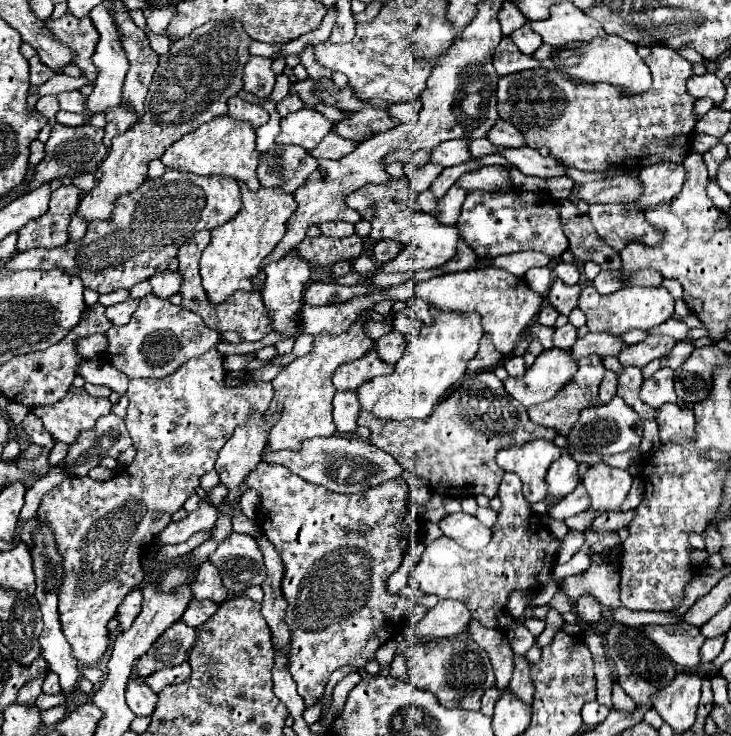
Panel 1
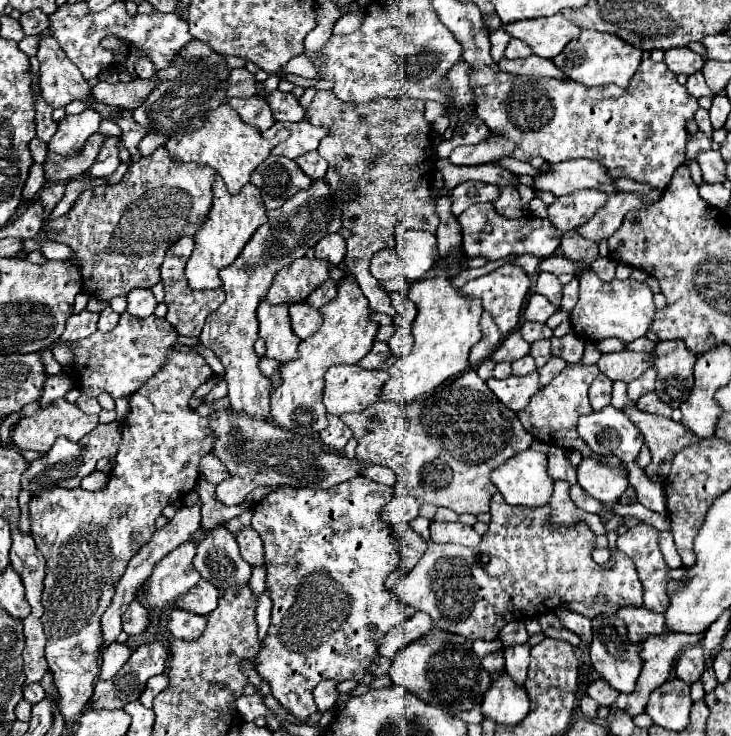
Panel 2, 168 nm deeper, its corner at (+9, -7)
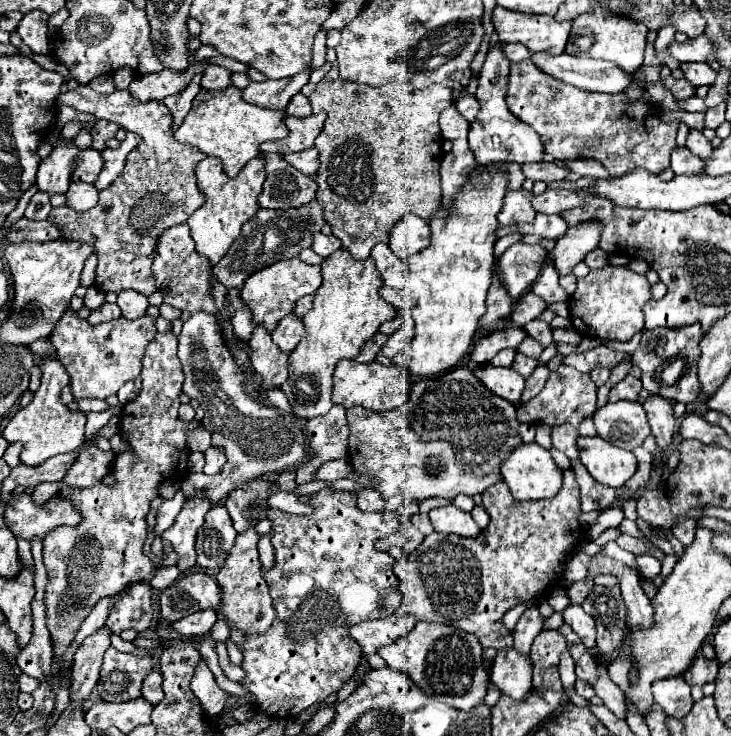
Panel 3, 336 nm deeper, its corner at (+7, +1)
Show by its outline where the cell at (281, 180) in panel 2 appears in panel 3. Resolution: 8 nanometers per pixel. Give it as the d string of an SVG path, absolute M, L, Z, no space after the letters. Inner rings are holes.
M279 152L261 154L265 162L265 184L259 196L261 208L299 208L307 204L317 194L317 184L313 176L301 174L291 164L283 160Z

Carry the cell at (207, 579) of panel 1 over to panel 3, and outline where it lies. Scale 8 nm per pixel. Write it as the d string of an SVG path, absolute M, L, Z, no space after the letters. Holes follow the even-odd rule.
M205 572L181 576L167 590L161 592L161 616L175 622L199 610L217 608L221 588L217 580Z

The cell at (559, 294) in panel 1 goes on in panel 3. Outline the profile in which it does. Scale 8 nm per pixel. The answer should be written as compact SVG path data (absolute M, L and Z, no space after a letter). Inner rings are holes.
M527 292L527 294L515 304L515 310L513 310L513 314L511 314L511 320L513 320L515 326L523 328L527 322L539 318L539 314L541 314L545 308L547 308L547 302L545 302L541 296Z

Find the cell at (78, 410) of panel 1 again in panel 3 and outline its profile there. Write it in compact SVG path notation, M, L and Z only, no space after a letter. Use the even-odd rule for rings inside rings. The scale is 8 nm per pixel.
M45 358L41 362L41 370L43 370L41 388L35 392L35 398L31 400L31 404L21 408L3 430L3 438L7 442L23 444L21 462L27 466L37 466L51 456L57 456L63 452L73 452L85 442L87 416L83 412L69 410L69 406L65 406L61 402L61 388L69 384L67 370L63 370L59 360L51 360L51 358Z

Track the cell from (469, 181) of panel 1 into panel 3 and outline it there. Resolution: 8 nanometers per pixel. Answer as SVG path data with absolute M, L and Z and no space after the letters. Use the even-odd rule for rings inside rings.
M515 190L515 192L507 192L505 194L505 204L499 212L499 222L501 224L523 224L523 222L533 222L535 218L535 208L531 204L533 200L533 192L529 190Z

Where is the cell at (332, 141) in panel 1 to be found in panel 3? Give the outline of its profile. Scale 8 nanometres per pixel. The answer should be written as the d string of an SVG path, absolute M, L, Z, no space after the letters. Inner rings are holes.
M307 148L307 150L301 150L301 152L295 152L295 154L287 154L285 160L295 166L297 170L301 170L303 174L315 174L317 168L319 168L319 154L317 154L317 148Z

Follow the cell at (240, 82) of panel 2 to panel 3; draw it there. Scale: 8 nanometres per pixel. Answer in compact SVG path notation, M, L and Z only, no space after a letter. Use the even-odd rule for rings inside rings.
M213 64L203 72L201 86L205 90L225 90L227 86L231 86L231 72L223 66Z

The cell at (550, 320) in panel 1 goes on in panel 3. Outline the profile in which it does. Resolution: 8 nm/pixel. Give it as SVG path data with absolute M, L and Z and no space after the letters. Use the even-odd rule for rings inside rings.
M531 320L527 326L525 326L525 332L531 336L531 338L535 338L535 340L539 340L543 346L549 346L551 342L553 342L553 328L547 324L547 322L543 322L543 320Z

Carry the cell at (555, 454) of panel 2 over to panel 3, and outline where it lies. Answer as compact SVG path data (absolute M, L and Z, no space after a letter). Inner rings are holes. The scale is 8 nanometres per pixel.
M557 426L557 428L553 428L551 438L553 438L553 446L557 450L561 450L563 454L567 454L569 460L579 458L579 452L577 452L577 446L575 446L575 442L579 438L579 432L573 426Z

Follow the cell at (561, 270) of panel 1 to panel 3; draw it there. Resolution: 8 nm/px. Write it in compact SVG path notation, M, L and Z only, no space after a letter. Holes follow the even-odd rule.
M547 264L547 266L541 270L541 274L539 274L539 278L535 280L535 284L533 284L531 290L533 290L535 294L543 296L547 304L567 302L567 298L569 298L567 292L565 292L565 290L561 288L561 284L559 284L559 274L557 274L557 270L555 270L553 264Z

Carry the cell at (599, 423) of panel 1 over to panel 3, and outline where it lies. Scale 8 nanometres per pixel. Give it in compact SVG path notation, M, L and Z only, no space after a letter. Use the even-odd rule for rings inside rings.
M607 402L593 414L597 434L617 448L633 450L647 438L649 422L639 402Z

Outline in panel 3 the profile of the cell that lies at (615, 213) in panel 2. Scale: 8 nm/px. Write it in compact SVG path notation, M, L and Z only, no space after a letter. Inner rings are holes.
M585 220L577 226L571 226L567 234L551 250L551 260L559 274L569 274L577 262L585 258L587 252L599 246L599 236L603 224L599 220Z

